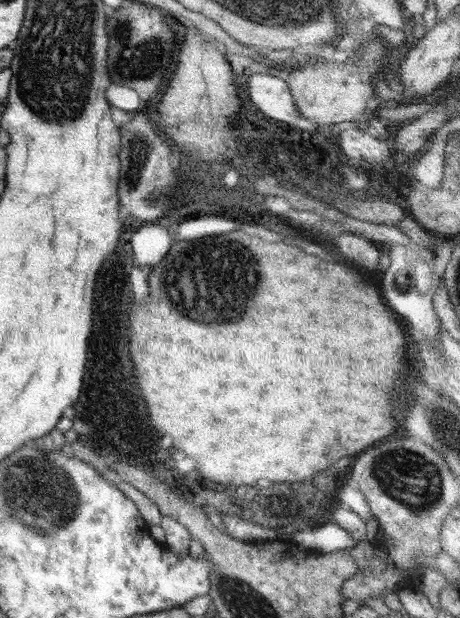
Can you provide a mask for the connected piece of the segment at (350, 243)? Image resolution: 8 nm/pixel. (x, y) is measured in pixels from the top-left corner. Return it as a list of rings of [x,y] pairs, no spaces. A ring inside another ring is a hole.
[[[345,233],[338,236],[337,248],[339,248],[343,258],[351,258],[349,261],[357,262],[368,271],[375,271],[379,266],[382,248],[374,241]]]

